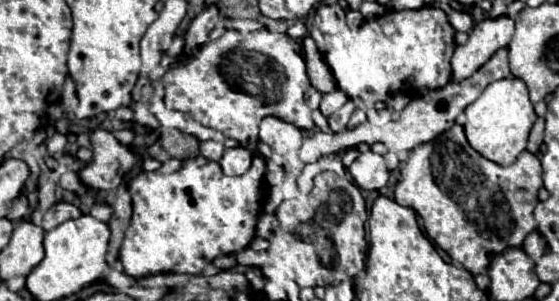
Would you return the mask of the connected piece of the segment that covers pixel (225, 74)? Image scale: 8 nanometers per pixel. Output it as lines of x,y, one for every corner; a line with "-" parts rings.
229,29
219,39
203,45
195,59
187,65
171,67
163,75
165,87
165,105
169,109
177,109
195,117
201,125
219,129
225,139
235,139
239,143
257,139
261,119
273,115
279,117
297,129
311,129
313,121
309,115
309,107
305,101
305,91
309,87
305,61
295,53
293,41
273,31
255,31
247,35
239,35
237,31

